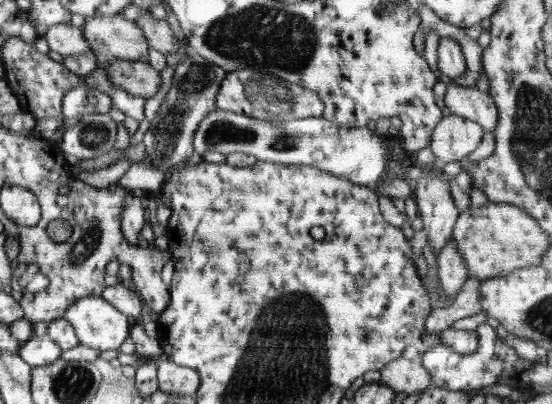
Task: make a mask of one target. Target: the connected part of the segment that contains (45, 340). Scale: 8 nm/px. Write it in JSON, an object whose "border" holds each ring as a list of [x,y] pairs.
{"border":[[[47,334],[31,336],[21,343],[18,354],[31,367],[52,364],[61,358],[62,349]]]}

